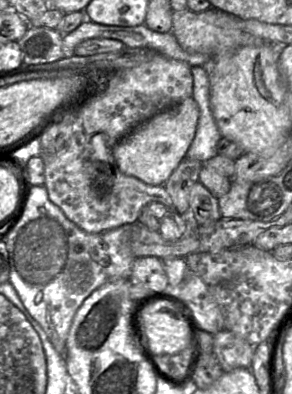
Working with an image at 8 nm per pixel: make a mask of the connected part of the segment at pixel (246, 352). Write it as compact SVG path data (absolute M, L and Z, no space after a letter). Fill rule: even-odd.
M222 330L213 335L213 353L223 372L238 368L249 368L254 355L254 348L243 338L229 330Z

